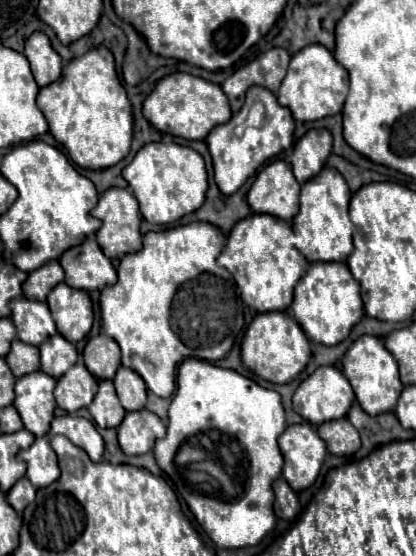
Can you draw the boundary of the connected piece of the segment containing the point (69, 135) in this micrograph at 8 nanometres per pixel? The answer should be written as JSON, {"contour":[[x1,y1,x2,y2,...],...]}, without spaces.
{"contour":[[97,46,63,66,63,74,37,94,37,104,49,124,53,138,69,152,81,168,103,170,121,162,131,148,133,116,127,92,117,76,115,58,109,48]]}

